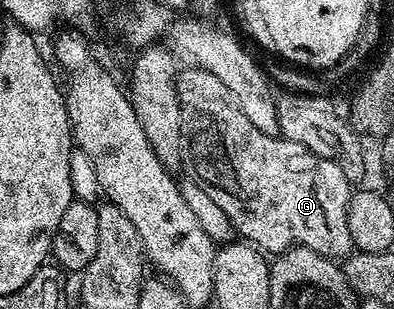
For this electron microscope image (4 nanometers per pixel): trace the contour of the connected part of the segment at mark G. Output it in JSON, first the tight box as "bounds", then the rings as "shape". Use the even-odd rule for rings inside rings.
{"bounds":[177,67,353,259],"shape":[[[187,67],[177,77],[179,106],[181,107],[181,145],[185,150],[185,165],[191,168],[195,179],[217,206],[231,219],[231,228],[242,240],[271,255],[303,245],[332,259],[343,259],[352,252],[347,208],[353,192],[353,183],[341,171],[336,161],[327,161],[301,143],[270,137],[257,131],[245,111],[237,107],[237,99],[212,73],[204,69]]]}

